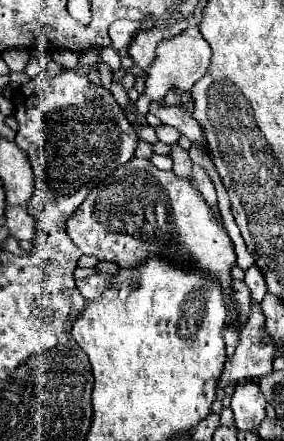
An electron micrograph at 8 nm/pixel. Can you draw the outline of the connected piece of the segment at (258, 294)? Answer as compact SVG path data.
M252 265L248 271L246 271L246 287L250 289L250 295L256 303L262 303L264 295L266 295L266 287L264 287L264 277L262 277L262 271Z

